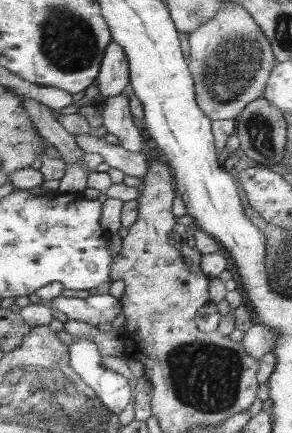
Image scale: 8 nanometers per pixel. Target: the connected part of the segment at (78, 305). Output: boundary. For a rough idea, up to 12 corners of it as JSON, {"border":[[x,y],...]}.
{"border":[[110,294],[59,296],[51,307],[91,325],[110,323],[124,313]]}

